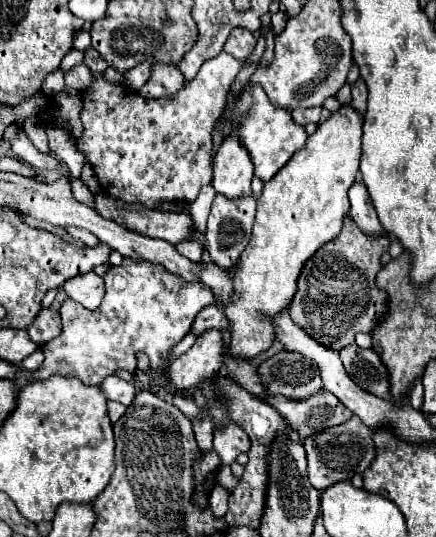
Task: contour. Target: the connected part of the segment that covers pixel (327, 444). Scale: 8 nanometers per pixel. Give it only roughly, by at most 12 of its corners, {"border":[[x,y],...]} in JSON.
{"border":[[361,419],[307,437],[307,473],[323,491],[375,455]]}

